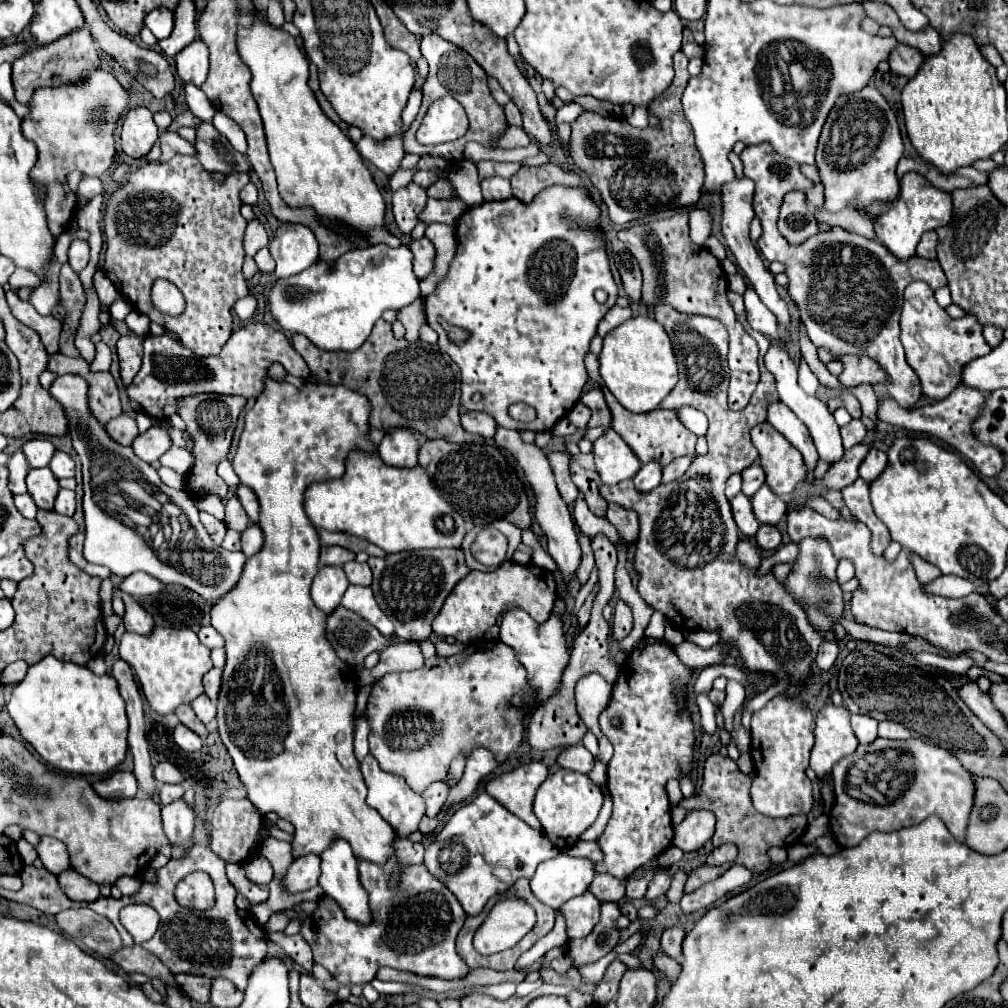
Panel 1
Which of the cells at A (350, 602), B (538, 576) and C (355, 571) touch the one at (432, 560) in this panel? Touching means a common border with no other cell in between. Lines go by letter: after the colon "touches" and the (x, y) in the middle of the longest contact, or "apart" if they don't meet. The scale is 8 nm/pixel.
A: touches (382, 609)
B: touches (444, 601)
C: touches (371, 572)

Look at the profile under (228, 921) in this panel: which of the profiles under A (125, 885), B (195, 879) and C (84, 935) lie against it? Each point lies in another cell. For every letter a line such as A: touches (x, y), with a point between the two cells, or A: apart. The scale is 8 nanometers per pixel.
A: touches (135, 893)
B: touches (213, 888)
C: touches (109, 920)

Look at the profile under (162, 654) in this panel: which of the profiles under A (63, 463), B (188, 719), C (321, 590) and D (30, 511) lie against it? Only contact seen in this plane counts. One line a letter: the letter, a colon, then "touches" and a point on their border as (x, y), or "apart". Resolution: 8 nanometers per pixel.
A: apart
B: touches (181, 705)
C: apart
D: apart

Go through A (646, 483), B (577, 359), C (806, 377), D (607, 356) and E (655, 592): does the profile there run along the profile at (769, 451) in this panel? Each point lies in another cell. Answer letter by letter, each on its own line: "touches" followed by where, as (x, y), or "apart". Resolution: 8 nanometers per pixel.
A: apart
B: apart
C: apart
D: apart
E: touches (752, 440)

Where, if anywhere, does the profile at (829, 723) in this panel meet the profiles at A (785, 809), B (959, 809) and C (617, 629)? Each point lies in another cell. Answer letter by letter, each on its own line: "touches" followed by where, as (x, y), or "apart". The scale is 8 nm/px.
A: touches (813, 738)
B: touches (843, 757)
C: apart

